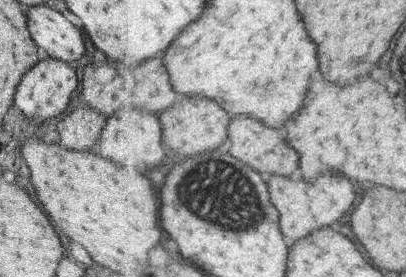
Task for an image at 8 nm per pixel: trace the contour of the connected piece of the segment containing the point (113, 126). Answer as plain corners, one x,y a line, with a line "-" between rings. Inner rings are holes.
126,110
126,112
118,112
112,118
108,118
106,128
102,130
100,136
100,156
122,162
122,164
138,164
138,166
160,166
168,152
164,148
164,128
158,116
152,116
148,112
148,118
144,118
146,112
138,112
138,110
-
144,130
152,130
148,134
136,134
136,132
144,132

